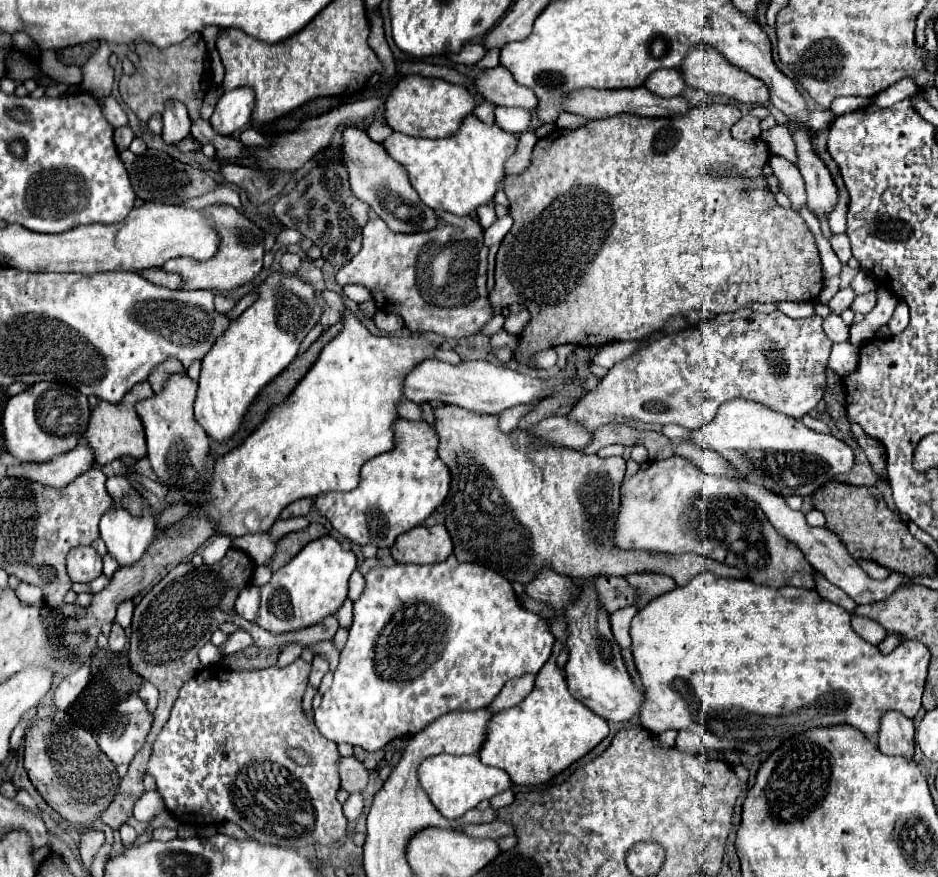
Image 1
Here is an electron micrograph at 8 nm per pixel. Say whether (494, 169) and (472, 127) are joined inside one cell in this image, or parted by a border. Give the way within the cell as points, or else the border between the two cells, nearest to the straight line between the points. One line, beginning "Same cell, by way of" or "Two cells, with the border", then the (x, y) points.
Same cell, by way of (495, 161), (485, 155)

